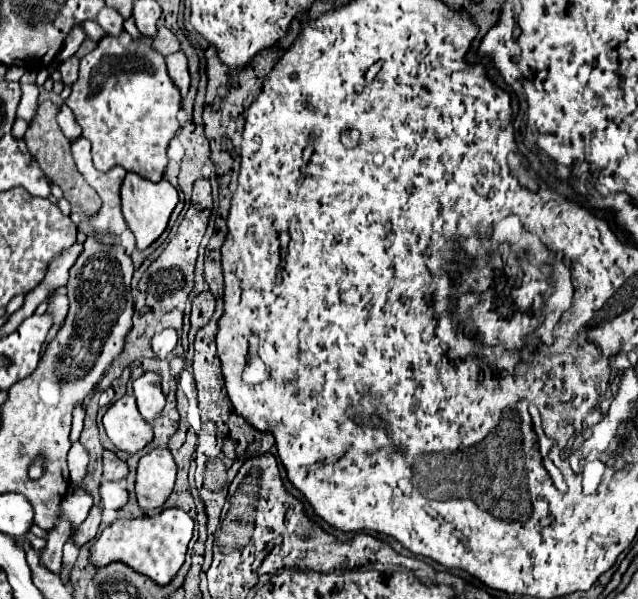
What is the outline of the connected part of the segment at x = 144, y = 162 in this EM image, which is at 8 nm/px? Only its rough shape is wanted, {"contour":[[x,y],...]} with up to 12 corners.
{"contour":[[103,37],[67,105],[93,165],[163,179],[181,93],[143,39]]}

